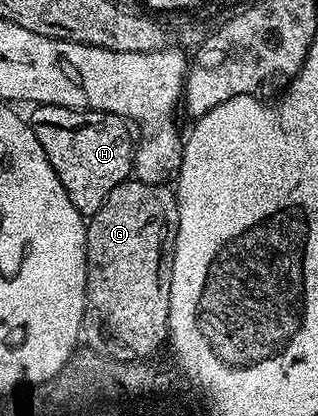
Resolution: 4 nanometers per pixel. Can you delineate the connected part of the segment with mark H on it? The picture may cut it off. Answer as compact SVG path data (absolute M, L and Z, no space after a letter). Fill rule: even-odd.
M43 103L31 106L29 111L28 122L34 128L36 141L40 141L40 149L44 149L52 169L56 169L68 201L84 217L94 215L108 193L131 178L136 143L133 138L130 140L127 120L107 111L81 111Z

